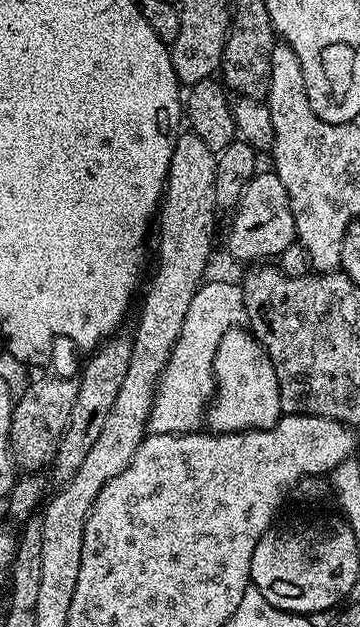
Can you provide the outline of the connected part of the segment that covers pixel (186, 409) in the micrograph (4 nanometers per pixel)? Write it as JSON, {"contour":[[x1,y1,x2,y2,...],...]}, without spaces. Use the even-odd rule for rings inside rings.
{"contour":[[214,279,203,282,198,288,196,297,192,297,192,305,188,305,188,317,184,317,184,329,180,329,180,337,170,354,170,360,162,370,165,375,182,375,182,427,188,427,192,433,203,426,206,408,214,397,213,359,221,338,233,328,246,323,246,310,242,288,237,282,229,283,226,279]]}

